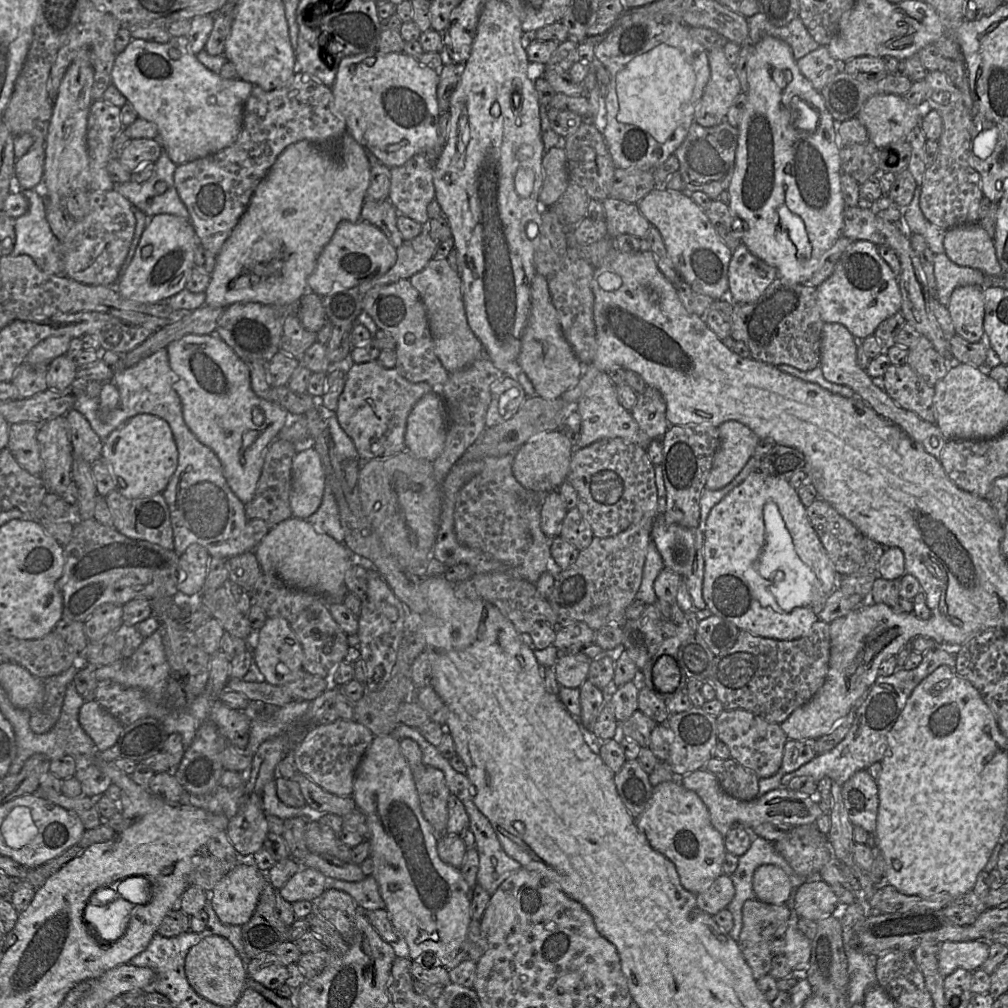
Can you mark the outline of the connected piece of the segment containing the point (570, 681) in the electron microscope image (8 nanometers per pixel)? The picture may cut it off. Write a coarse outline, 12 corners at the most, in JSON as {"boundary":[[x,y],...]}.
{"boundary":[[582,651],[558,658],[559,686],[580,688],[591,661]]}

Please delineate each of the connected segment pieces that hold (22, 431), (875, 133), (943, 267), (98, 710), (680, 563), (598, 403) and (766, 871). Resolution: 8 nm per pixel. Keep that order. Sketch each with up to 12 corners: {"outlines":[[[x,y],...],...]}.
{"outlines":[[[10,424],[7,445],[18,464],[40,476],[38,426]],[[875,94],[857,118],[881,149],[907,139],[928,106]],[[934,256],[936,298],[948,306],[955,288],[985,287],[984,273]],[[95,700],[78,718],[98,751],[112,747],[124,727]],[[666,524],[651,541],[664,567],[686,583],[694,607],[703,598],[704,540],[699,527]],[[599,372],[574,407],[581,416],[575,448],[622,438],[647,448],[652,439]],[[776,865],[759,866],[752,878],[757,900],[789,901],[791,881]]]}

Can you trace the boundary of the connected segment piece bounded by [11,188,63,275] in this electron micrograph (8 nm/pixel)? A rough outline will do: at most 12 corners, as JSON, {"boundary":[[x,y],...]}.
{"boundary":[[25,189],[11,255],[63,274],[60,241],[48,224],[41,189]]}

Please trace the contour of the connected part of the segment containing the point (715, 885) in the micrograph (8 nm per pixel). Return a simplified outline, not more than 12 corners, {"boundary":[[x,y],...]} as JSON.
{"boundary":[[723,873],[696,894],[702,911],[713,916],[734,895],[733,882]]}

